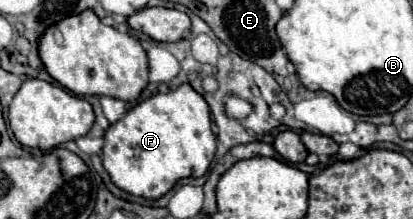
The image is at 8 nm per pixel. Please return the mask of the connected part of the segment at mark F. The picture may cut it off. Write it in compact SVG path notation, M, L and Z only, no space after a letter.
M181 85L175 91L169 91L165 95L153 95L151 99L139 103L137 107L133 107L131 111L127 111L127 115L113 123L107 131L105 131L105 145L103 145L103 167L109 173L111 181L135 195L135 197L143 197L143 199L159 199L163 197L179 179L187 179L187 177L201 177L205 175L205 171L209 169L213 155L215 155L215 135L211 131L211 111L209 105L205 103L205 99L191 87L191 85Z

